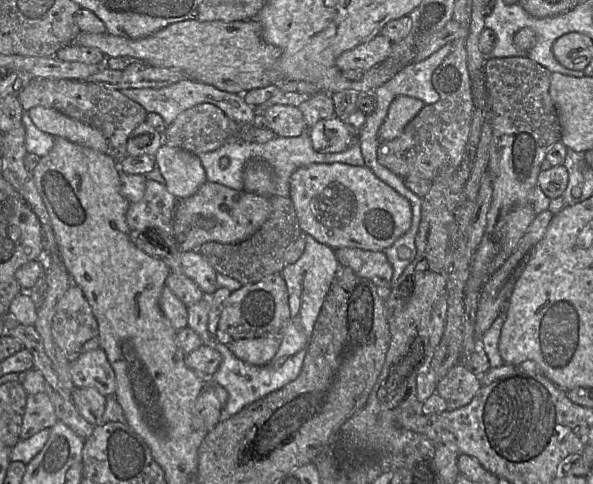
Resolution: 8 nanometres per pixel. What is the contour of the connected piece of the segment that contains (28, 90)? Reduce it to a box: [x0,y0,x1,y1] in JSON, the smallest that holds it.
[16,79,147,162]

